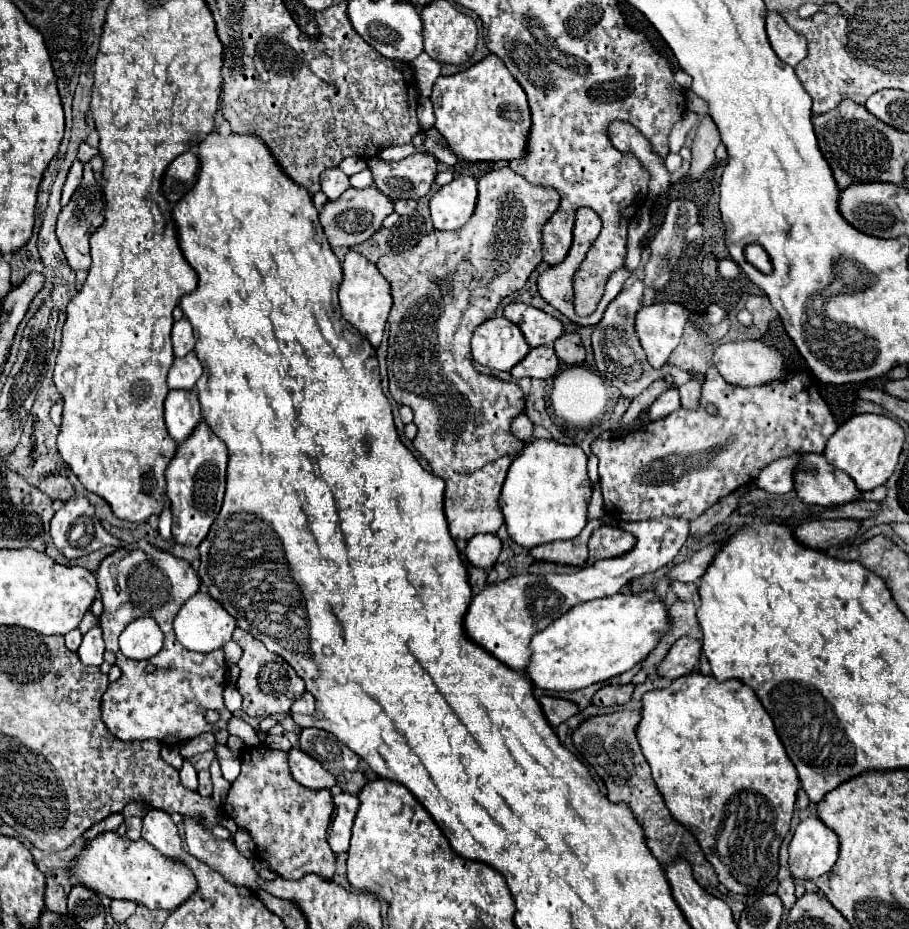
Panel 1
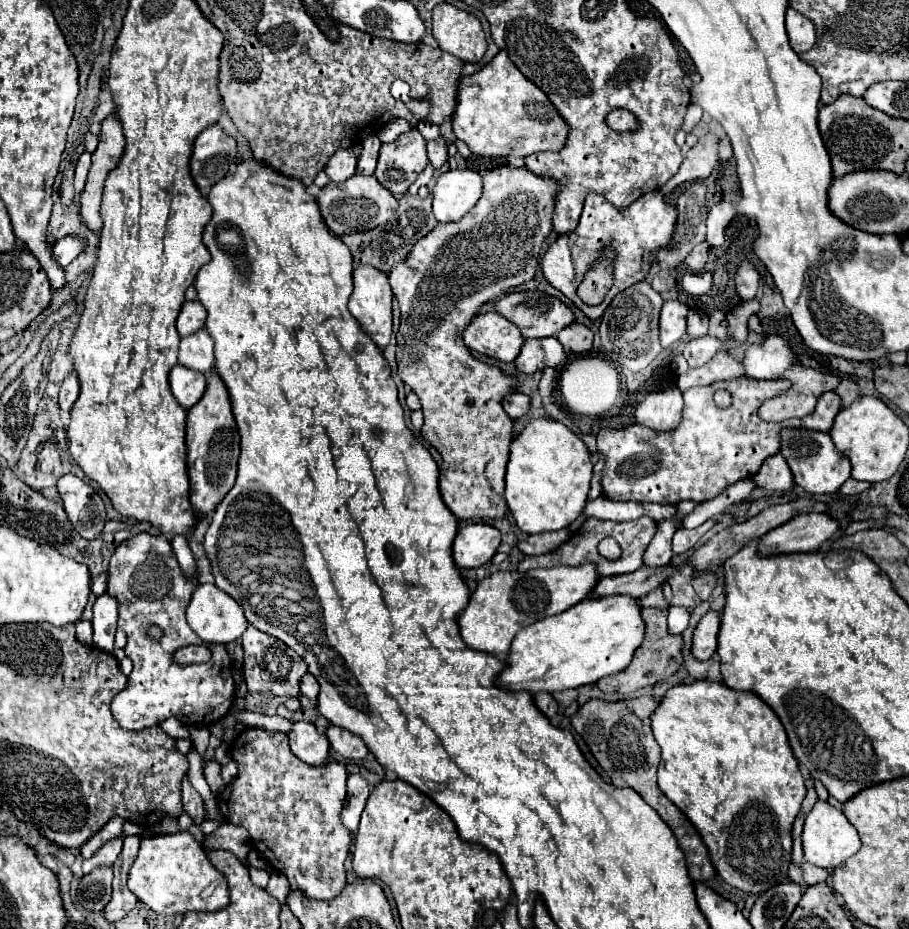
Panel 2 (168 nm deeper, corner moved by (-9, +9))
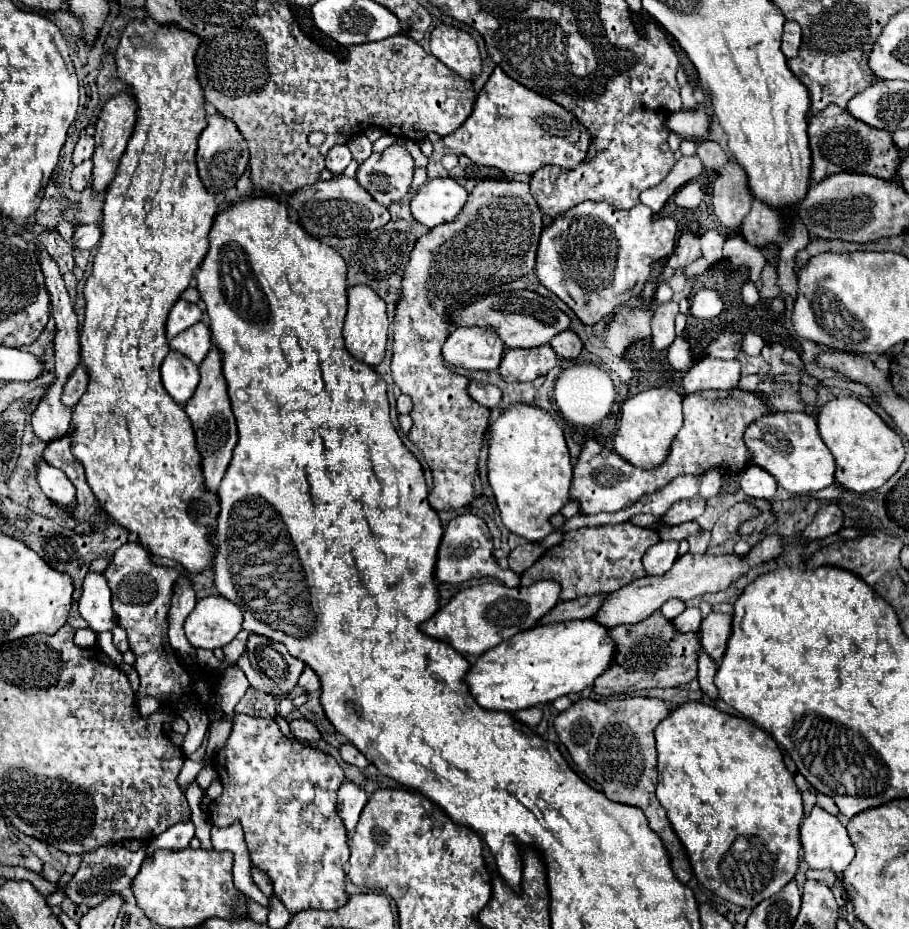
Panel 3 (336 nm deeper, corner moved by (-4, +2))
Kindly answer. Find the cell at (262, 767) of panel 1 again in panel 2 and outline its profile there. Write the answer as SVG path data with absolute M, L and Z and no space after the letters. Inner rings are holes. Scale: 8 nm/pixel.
M246 727L242 733L238 733L230 753L238 763L238 775L220 791L218 807L222 817L250 833L254 849L264 857L264 861L268 861L274 871L288 879L290 889L302 891L308 899L338 897L338 893L342 893L346 887L344 861L352 843L352 833L340 821L340 811L346 801L346 765L328 759L326 765L310 767L290 751L286 733L266 731L260 727Z

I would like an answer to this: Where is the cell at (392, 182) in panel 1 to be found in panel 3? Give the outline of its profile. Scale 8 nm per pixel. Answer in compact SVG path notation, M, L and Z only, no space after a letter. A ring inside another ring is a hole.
M397 138L395 144L383 150L383 154L371 154L357 170L357 182L371 192L371 196L389 206L399 202L411 186L415 160L405 148L405 138Z

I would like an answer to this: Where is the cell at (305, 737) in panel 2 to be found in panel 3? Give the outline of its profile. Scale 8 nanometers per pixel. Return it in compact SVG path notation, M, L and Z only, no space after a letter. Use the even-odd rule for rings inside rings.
M291 720L289 722L289 728L291 728L291 734L293 734L293 738L297 740L297 742L301 742L301 744L311 744L311 742L317 742L317 740L321 740L321 734L319 734L319 730L315 728L315 724L313 722L309 722L309 720Z

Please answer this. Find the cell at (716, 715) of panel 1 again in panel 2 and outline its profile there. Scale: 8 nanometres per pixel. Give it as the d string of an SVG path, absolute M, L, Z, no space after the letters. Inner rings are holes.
M702 679L702 681L694 681L690 685L676 685L676 687L668 689L664 699L660 701L660 707L652 713L652 731L654 731L658 745L662 747L662 763L664 763L664 767L658 769L658 785L666 793L666 797L696 825L696 831L700 833L704 845L708 847L710 861L712 861L716 873L728 885L732 885L740 891L746 891L746 893L764 893L766 889L782 883L788 877L788 865L792 861L792 823L794 823L796 815L800 813L800 805L806 797L806 787L804 787L804 777L798 769L798 761L790 749L786 731L784 731L782 723L778 721L776 713L772 709L768 709L768 705L764 701L760 701L754 693L732 691L730 687L726 687L722 683L712 683L708 679Z

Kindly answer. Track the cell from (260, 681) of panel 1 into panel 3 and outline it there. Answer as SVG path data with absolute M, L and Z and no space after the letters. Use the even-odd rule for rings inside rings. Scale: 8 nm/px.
M259 634L249 636L245 652L237 660L237 666L245 672L249 684L253 688L257 688L259 692L271 694L271 696L279 696L279 698L287 698L287 694L297 686L297 680L305 668L305 664L301 660L293 658L281 642L273 642Z

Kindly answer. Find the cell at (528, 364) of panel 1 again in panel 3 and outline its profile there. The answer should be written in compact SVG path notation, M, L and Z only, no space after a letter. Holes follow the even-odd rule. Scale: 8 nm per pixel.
M549 344L527 350L515 348L505 352L499 366L499 374L507 382L533 382L535 378L545 376L551 368L555 368L555 364L557 354Z

